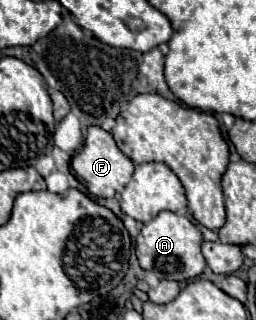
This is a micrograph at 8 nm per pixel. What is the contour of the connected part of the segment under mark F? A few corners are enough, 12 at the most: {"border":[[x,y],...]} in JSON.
{"border":[[89,126],[71,168],[97,198],[117,196],[133,162]]}

